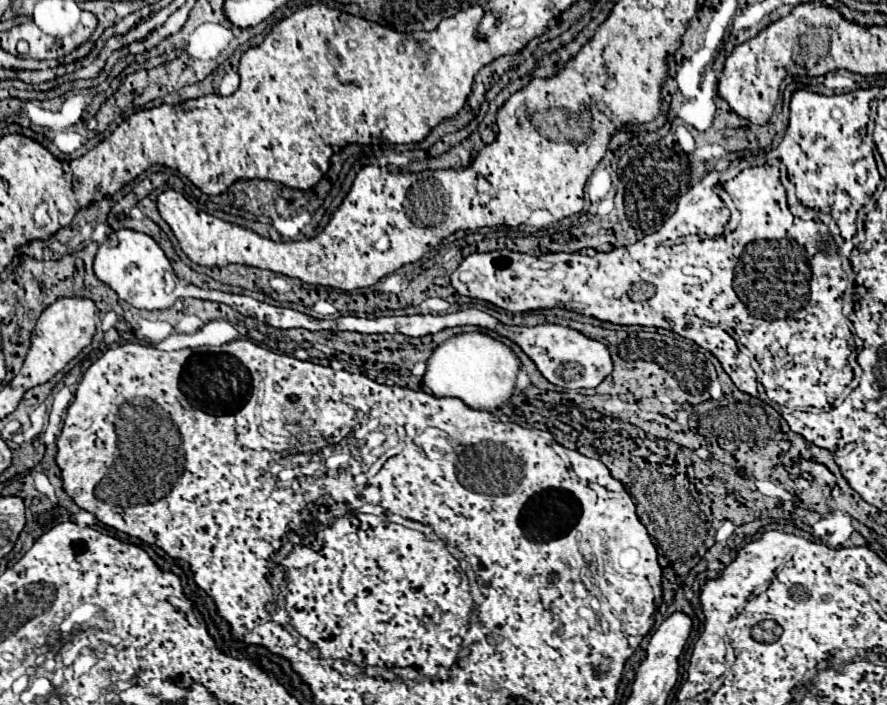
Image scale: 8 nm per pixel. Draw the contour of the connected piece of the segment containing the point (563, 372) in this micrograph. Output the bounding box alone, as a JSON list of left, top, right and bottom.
[506,325,614,389]

